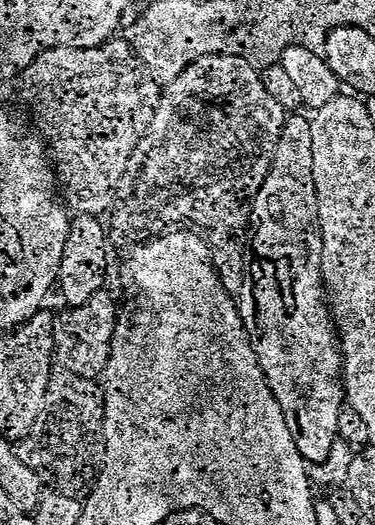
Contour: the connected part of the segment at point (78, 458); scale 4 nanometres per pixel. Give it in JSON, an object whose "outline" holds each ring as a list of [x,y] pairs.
{"outline":[[[55,369],[50,377],[46,405],[42,414],[36,420],[33,432],[28,437],[17,443],[16,449],[20,460],[28,464],[28,468],[38,471],[47,483],[55,487],[57,493],[67,494],[69,498],[85,499],[93,485],[98,481],[98,476],[106,457],[106,396],[100,392],[90,378],[77,374],[74,370]]]}

